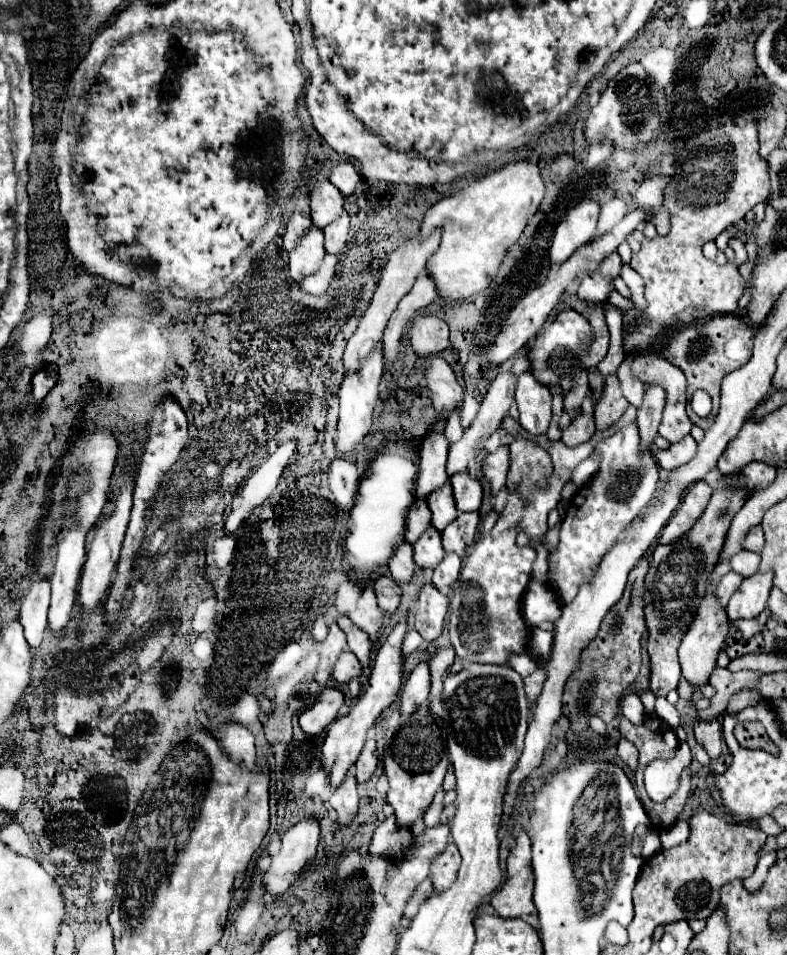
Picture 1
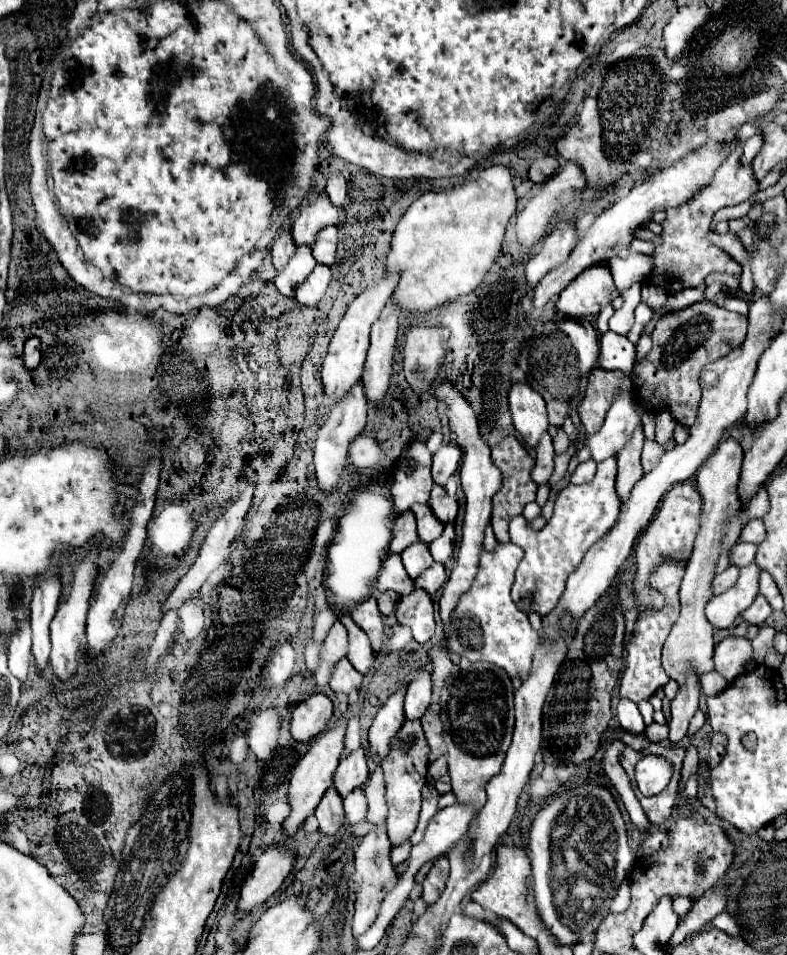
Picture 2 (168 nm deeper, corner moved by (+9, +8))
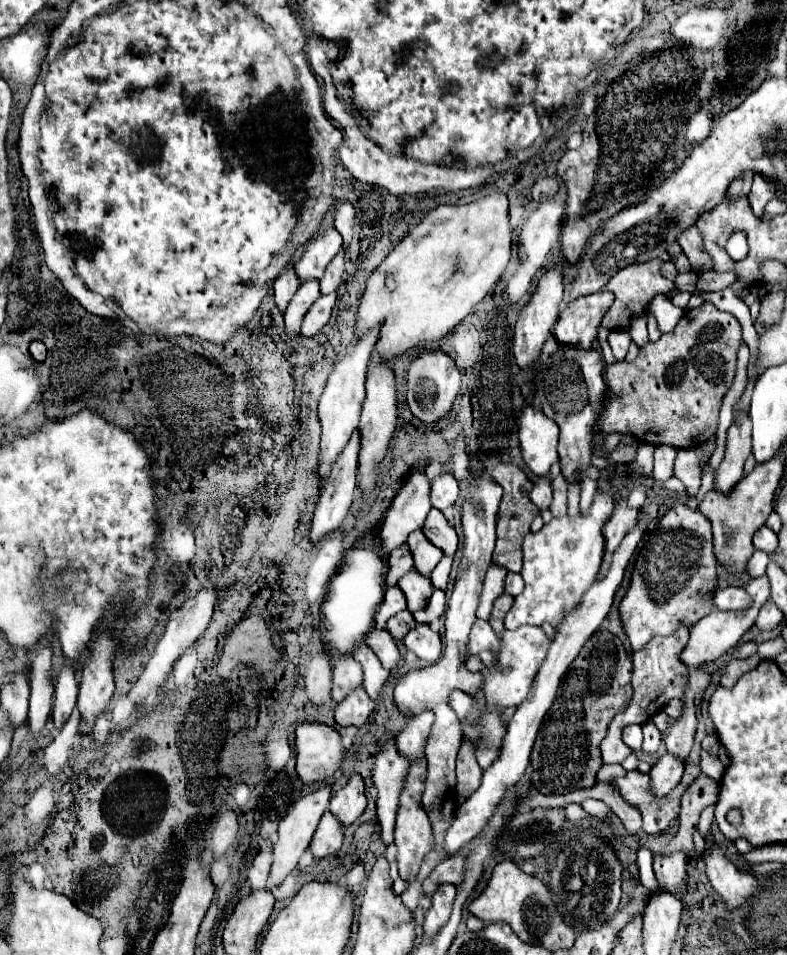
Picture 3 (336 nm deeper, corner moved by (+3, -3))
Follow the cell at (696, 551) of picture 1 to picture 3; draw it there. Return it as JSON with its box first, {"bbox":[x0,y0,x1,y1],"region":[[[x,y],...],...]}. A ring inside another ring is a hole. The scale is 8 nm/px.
{"bbox":[601,626,689,764],"region":[[[679,626],[679,630],[669,638],[653,638],[645,648],[641,648],[639,652],[633,652],[633,696],[627,708],[613,718],[613,722],[609,724],[609,732],[601,742],[601,754],[605,764],[613,764],[613,762],[621,764],[631,754],[631,750],[623,744],[623,738],[621,738],[623,728],[627,724],[647,722],[651,720],[651,716],[661,712],[671,698],[683,698],[683,688],[685,688],[683,684],[687,682],[687,676],[685,676],[687,666],[679,660],[679,652],[687,644],[687,636],[689,636],[689,628]]]}

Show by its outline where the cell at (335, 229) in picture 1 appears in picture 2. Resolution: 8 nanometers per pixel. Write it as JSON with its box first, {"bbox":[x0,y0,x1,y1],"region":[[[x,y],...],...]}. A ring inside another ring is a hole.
{"bbox":[313,227,337,267],"region":[[[327,227],[317,235],[317,241],[313,245],[313,257],[317,263],[331,267],[335,263],[335,249],[337,249],[337,227]]]}

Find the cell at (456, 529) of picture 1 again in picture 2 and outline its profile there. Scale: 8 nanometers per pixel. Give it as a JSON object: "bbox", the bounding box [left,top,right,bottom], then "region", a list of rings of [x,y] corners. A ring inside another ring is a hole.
{"bbox":[429,525,455,565],"region":[[[447,525],[443,535],[437,541],[433,541],[433,545],[429,545],[433,561],[445,565],[453,553],[453,545],[455,545],[455,531],[453,531],[453,525]]]}

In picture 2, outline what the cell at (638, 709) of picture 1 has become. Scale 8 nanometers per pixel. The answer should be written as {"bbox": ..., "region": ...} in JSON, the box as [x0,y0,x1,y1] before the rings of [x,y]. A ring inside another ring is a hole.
{"bbox":[617,701,645,733],"region":[[[619,701],[617,719],[619,719],[621,727],[629,733],[643,733],[645,731],[643,717],[641,717],[641,713],[633,701]]]}

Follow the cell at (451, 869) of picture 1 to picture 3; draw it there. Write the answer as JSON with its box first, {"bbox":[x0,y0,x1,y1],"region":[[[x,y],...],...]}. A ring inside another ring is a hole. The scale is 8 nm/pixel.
{"bbox":[423,884,457,936],"region":[[[443,884],[433,894],[433,898],[431,898],[433,904],[431,904],[431,908],[425,916],[425,922],[423,922],[423,930],[427,936],[433,936],[449,920],[451,906],[455,900],[455,892],[457,892],[457,888],[453,884]]]}

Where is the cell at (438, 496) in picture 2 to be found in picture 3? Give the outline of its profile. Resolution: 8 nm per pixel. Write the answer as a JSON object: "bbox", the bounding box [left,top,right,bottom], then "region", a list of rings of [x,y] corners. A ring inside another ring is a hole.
{"bbox":[423,510,459,554],"region":[[[431,510],[427,520],[425,520],[425,526],[423,526],[423,532],[425,536],[437,546],[441,548],[445,554],[455,554],[457,550],[457,544],[459,544],[459,538],[457,538],[457,532],[455,528],[449,524],[449,520],[443,516],[443,512],[439,510]]]}

